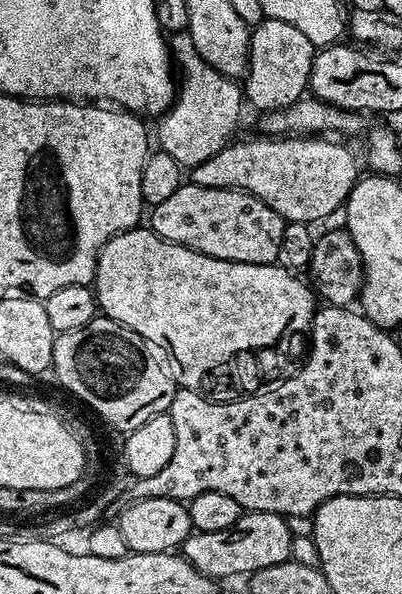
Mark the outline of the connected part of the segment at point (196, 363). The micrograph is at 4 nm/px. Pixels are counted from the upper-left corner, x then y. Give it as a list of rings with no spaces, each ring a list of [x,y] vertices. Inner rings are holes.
[[[139,226],[116,233],[98,251],[92,287],[101,315],[128,326],[128,330],[140,334],[140,338],[147,340],[159,353],[167,357],[170,355],[174,361],[169,361],[168,367],[174,373],[175,385],[186,388],[190,384],[198,384],[198,380],[202,380],[202,372],[206,372],[210,364],[226,360],[230,352],[274,340],[274,336],[282,332],[282,324],[286,324],[286,320],[303,324],[306,329],[314,323],[316,296],[311,285],[280,265],[278,262],[249,264],[212,258],[188,246],[161,240],[149,227]]]

